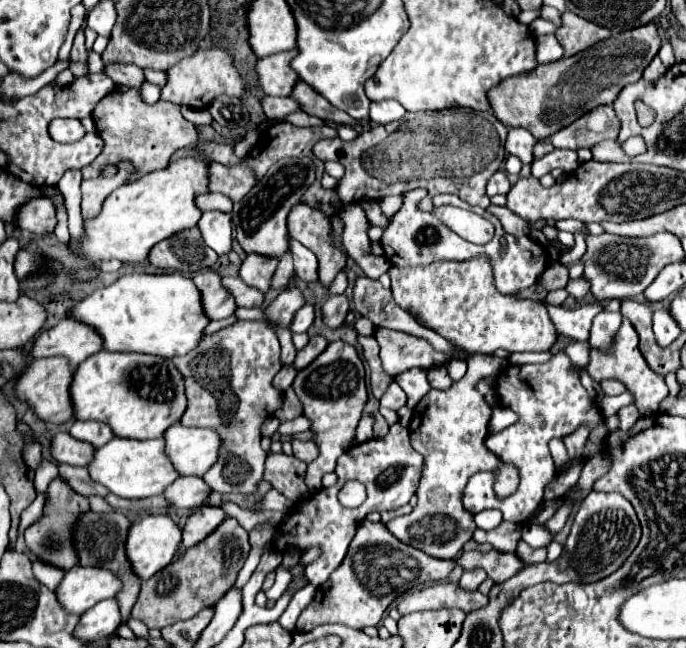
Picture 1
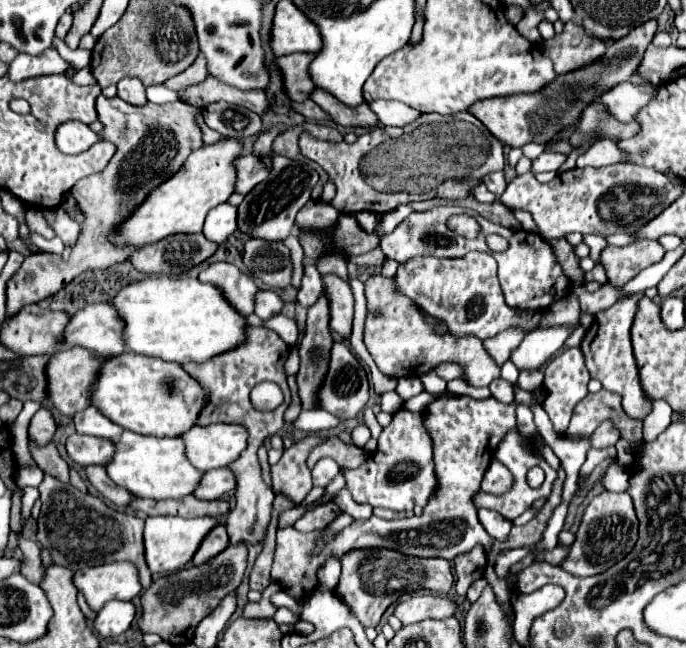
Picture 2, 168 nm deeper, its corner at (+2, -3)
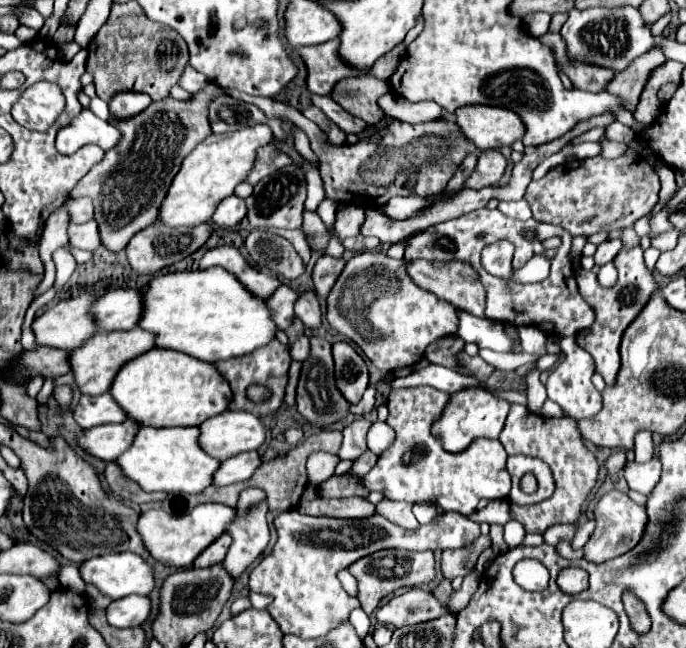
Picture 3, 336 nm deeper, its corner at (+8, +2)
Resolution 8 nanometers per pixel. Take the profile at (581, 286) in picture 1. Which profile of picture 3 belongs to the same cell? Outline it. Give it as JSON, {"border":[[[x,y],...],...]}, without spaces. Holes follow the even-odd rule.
{"border":[[[612,239],[612,241],[604,241],[604,243],[600,243],[598,249],[596,249],[596,253],[594,253],[594,261],[596,261],[596,265],[602,267],[602,265],[610,263],[610,261],[616,257],[616,253],[618,253],[620,249],[622,249],[622,239]]]}

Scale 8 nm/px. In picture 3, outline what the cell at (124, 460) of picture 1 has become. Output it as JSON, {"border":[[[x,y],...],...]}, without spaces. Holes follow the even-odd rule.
{"border":[[[140,427],[134,443],[116,459],[116,463],[120,465],[120,471],[144,491],[200,493],[210,485],[212,473],[218,469],[220,461],[208,457],[198,447],[198,435],[198,427]]]}

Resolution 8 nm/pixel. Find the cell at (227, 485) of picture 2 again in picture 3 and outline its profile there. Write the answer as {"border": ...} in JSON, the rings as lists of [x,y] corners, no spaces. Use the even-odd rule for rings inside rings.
{"border":[[[246,451],[242,455],[234,455],[234,457],[230,457],[230,459],[220,463],[218,471],[214,473],[212,485],[224,487],[224,485],[232,485],[232,483],[250,479],[260,463],[262,461],[260,461],[256,451]]]}

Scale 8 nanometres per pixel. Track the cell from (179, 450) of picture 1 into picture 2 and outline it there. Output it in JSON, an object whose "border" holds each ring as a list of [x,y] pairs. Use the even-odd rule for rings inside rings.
{"border":[[[208,424],[208,426],[194,426],[184,436],[186,442],[186,456],[188,460],[200,468],[202,472],[222,468],[238,460],[238,456],[248,446],[248,430],[242,424]]]}

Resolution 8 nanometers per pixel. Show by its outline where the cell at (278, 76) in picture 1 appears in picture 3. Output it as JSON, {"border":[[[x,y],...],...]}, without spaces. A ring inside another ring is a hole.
{"border":[[[338,39],[326,41],[322,45],[312,45],[312,47],[298,47],[296,53],[306,65],[306,89],[316,95],[328,95],[332,85],[344,77],[356,77],[364,75],[348,65],[344,65],[338,59]]]}

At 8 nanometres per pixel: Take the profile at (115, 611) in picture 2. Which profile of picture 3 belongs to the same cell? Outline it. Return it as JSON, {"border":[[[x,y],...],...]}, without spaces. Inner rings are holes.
{"border":[[[128,595],[106,607],[106,619],[112,627],[138,627],[150,615],[150,599],[144,595]]]}

